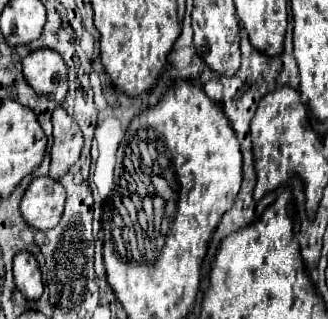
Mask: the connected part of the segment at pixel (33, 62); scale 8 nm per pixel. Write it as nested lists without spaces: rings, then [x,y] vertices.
[[[38,49],[24,61],[24,77],[36,95],[62,103],[68,93],[68,71],[62,57],[50,49]]]

